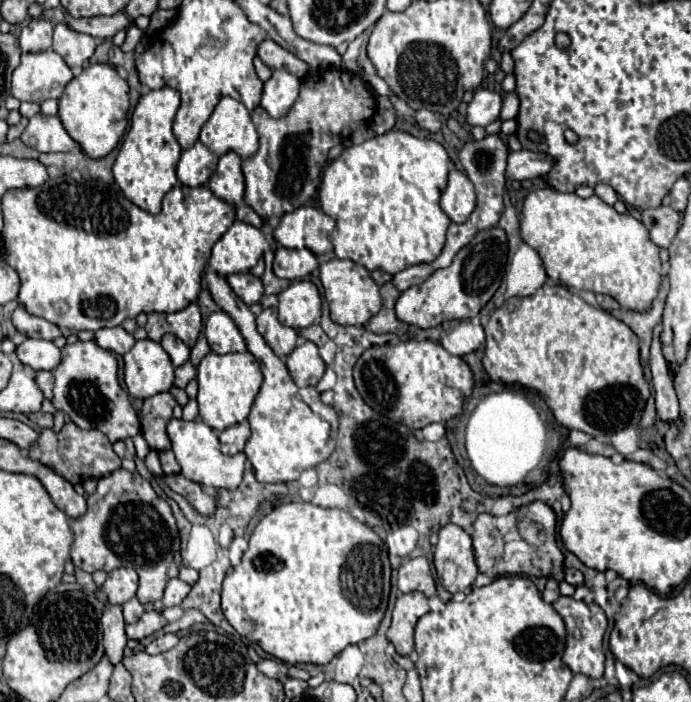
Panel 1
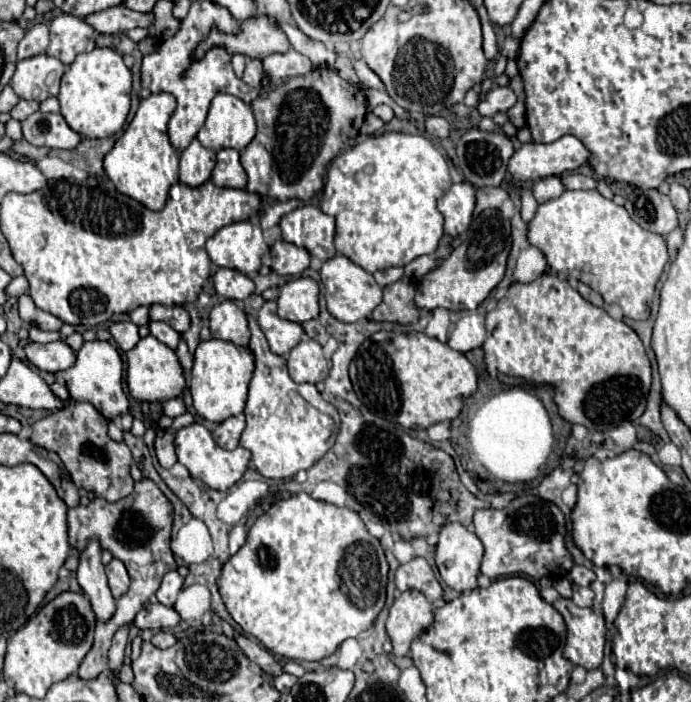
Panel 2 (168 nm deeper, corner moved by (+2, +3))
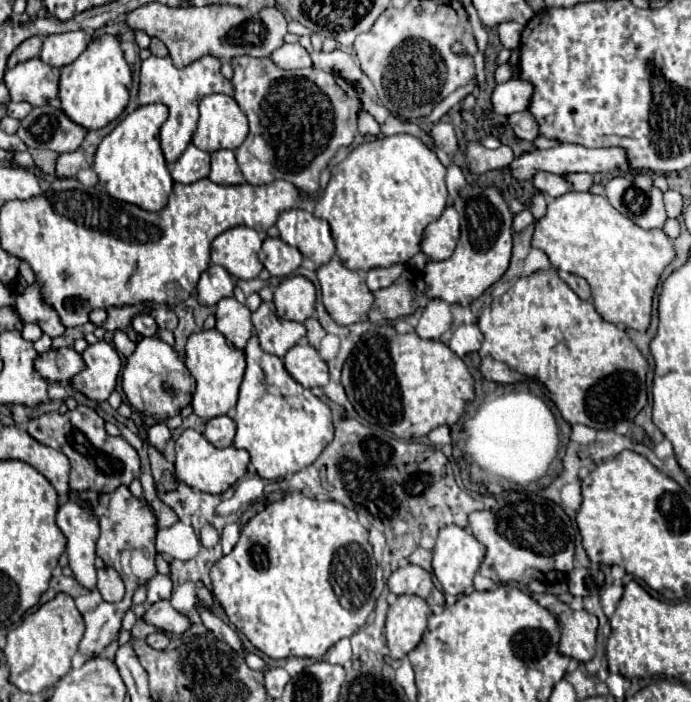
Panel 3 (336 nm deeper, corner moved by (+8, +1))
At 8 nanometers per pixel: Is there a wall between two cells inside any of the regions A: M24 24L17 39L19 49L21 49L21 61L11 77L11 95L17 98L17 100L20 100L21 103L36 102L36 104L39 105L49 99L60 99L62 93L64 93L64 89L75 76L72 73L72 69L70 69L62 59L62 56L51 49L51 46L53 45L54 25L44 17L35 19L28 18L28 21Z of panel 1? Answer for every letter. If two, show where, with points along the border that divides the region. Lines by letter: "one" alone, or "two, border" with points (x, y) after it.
A: two, border (51, 49), (36, 51), (21, 53)

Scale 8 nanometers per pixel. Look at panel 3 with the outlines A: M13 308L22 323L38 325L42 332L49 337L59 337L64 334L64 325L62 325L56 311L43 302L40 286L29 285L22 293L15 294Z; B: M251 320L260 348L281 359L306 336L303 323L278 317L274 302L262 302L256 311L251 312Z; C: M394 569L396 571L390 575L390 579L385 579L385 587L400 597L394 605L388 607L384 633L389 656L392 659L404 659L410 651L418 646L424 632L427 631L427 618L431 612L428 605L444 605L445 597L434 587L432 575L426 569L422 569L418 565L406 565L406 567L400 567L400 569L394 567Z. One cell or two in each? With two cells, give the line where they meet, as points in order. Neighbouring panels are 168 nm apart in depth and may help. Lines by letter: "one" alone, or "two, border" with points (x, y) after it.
A: one
B: one
C: two, border (400, 595), (404, 593), (417, 594), (428, 604)

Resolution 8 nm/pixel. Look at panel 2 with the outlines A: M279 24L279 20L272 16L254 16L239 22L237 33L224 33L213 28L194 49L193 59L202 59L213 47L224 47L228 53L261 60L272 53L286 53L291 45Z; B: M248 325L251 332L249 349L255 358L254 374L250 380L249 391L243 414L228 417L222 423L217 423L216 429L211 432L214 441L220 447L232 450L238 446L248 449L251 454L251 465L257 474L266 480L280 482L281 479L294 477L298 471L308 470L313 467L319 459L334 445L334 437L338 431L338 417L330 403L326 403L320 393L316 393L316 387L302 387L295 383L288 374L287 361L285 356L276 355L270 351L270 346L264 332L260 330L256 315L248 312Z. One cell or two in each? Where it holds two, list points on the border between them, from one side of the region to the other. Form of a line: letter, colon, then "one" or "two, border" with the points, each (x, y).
A: one
B: two, border (244, 413), (245, 424), (239, 437), (239, 445)

